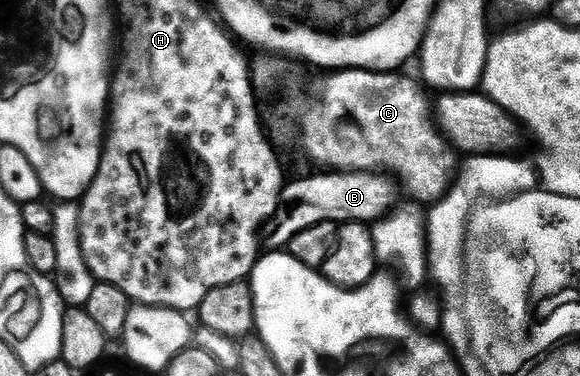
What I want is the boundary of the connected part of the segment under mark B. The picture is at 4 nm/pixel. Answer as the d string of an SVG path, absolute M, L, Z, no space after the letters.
M339 170L337 172L318 172L311 178L298 178L295 182L287 181L282 188L282 195L278 201L278 211L264 227L264 242L270 248L289 247L292 236L296 232L302 232L304 228L310 228L312 224L324 222L364 222L373 224L380 218L385 218L391 210L399 205L399 183L389 173L375 172L373 170Z

